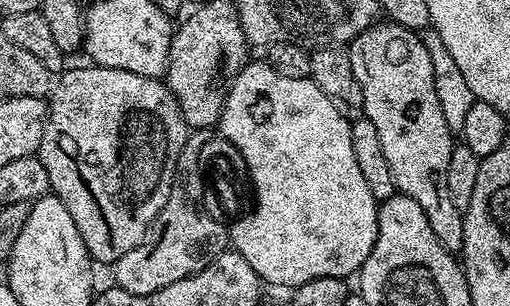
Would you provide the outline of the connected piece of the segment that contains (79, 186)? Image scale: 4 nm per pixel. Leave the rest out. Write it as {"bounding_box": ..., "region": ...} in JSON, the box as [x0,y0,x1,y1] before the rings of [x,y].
{"bounding_box":[37,63,189,267],"region":[[[87,63],[84,69],[70,69],[68,68],[58,74],[49,94],[47,122],[43,128],[37,156],[45,167],[45,171],[49,171],[51,193],[59,197],[61,203],[65,203],[65,211],[69,211],[69,215],[73,215],[73,223],[77,223],[77,231],[81,231],[81,239],[85,239],[85,247],[91,252],[92,262],[99,264],[100,261],[101,264],[111,267],[114,266],[117,259],[121,259],[121,255],[126,255],[128,251],[133,251],[133,247],[137,247],[147,238],[147,231],[155,221],[155,216],[165,207],[175,182],[177,159],[185,147],[189,130],[183,118],[178,99],[171,94],[169,86],[160,78],[133,75],[133,71],[110,69],[94,63]]]}

